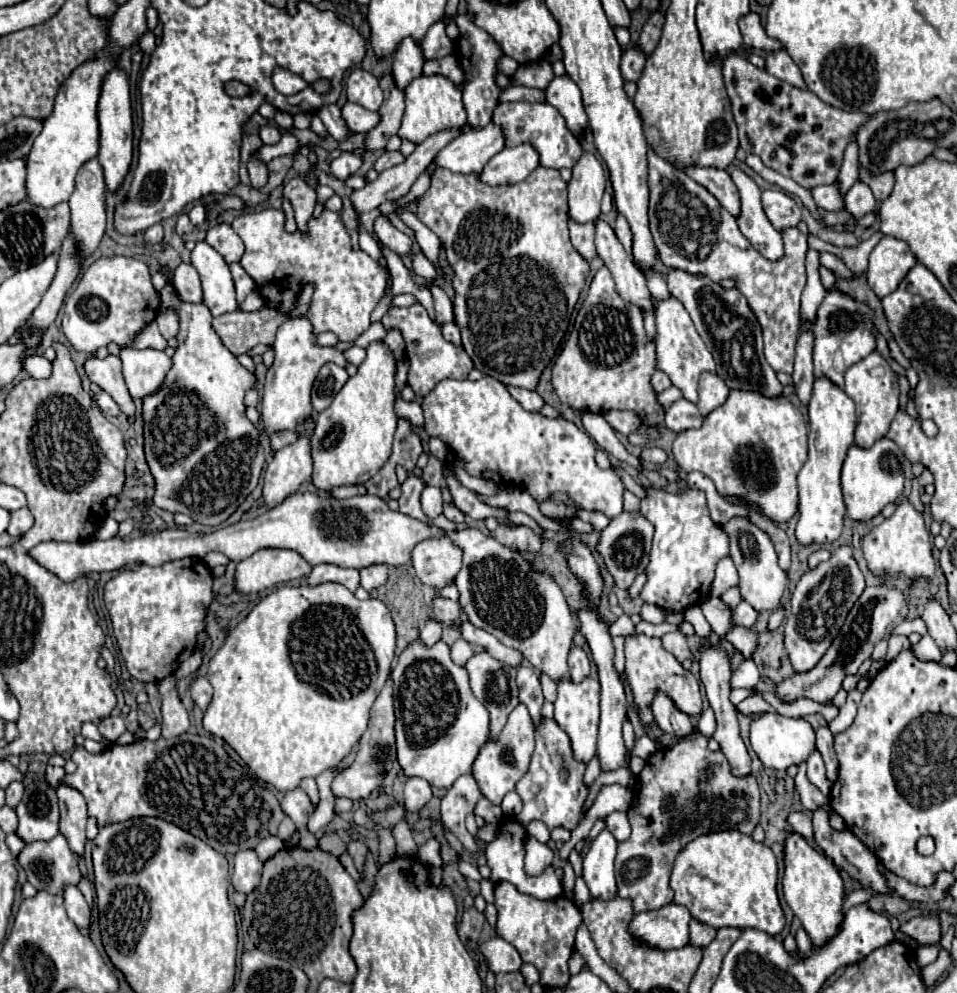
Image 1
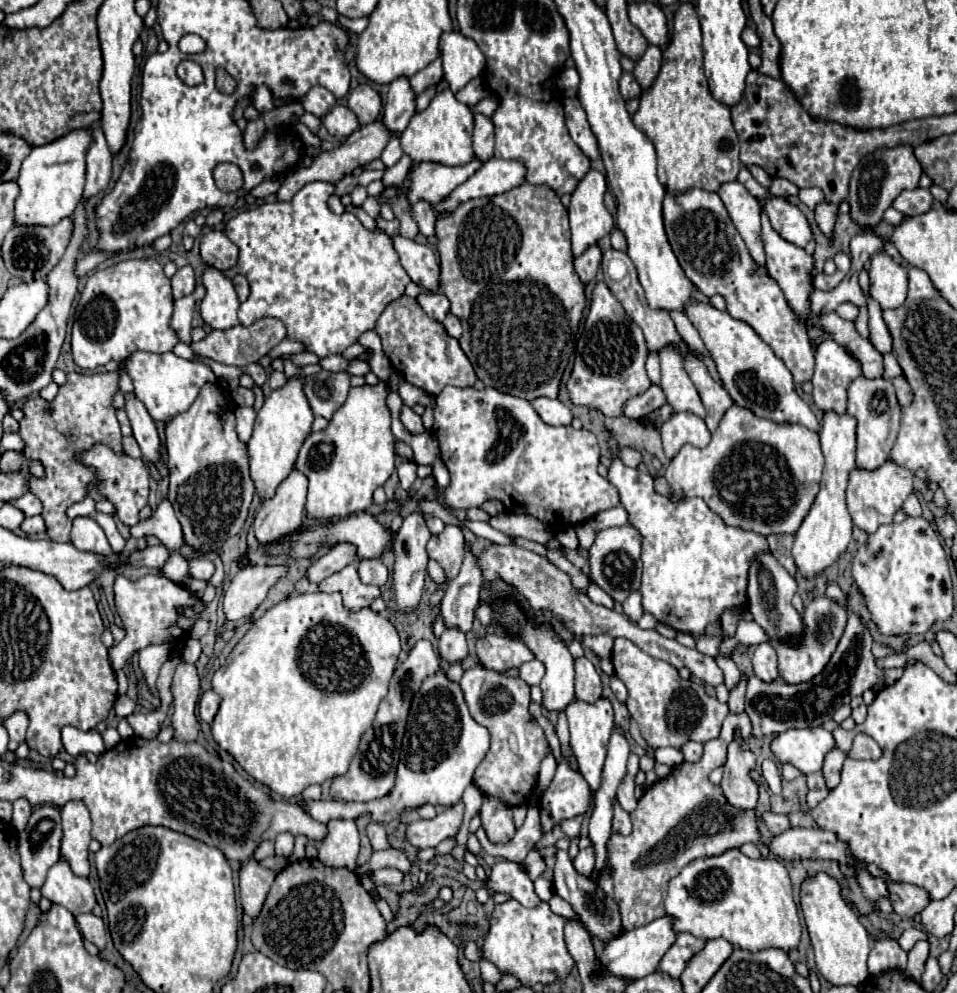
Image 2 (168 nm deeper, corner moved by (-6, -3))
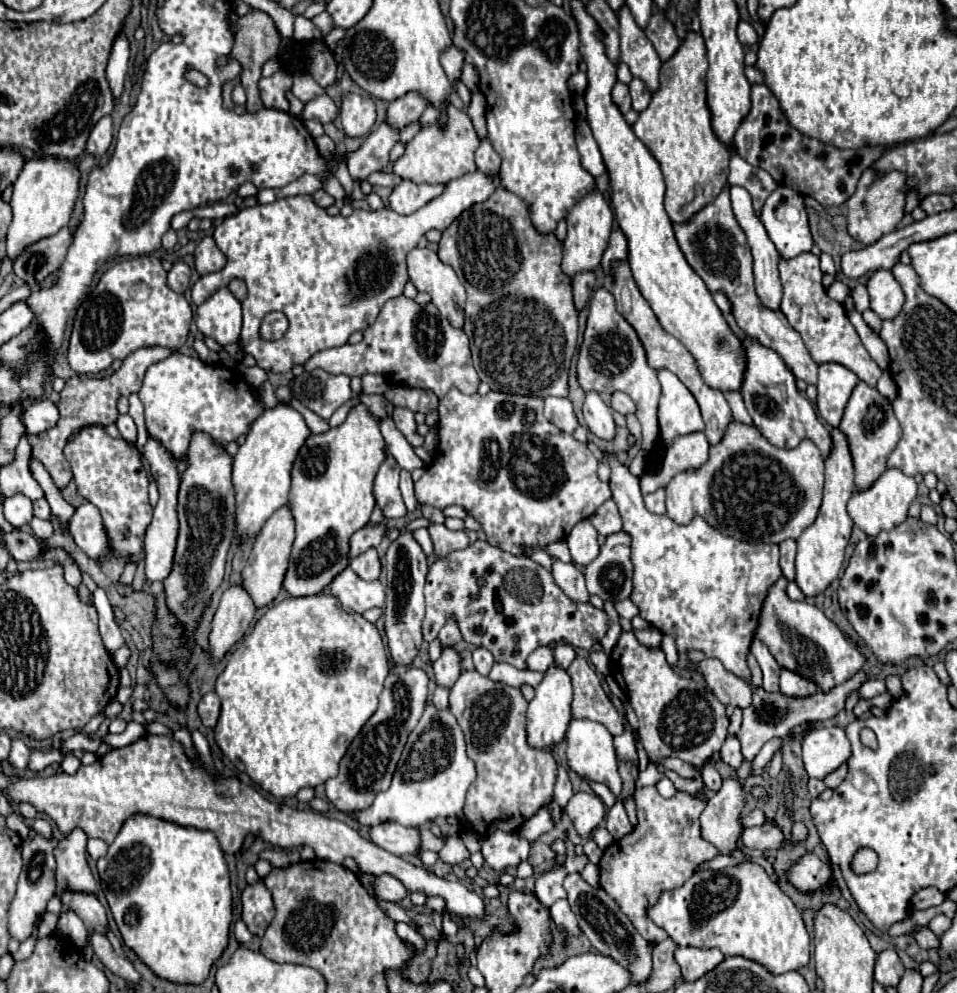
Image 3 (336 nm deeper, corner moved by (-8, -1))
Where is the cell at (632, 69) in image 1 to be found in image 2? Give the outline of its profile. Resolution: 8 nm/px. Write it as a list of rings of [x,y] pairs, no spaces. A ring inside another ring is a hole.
[[[622,72],[622,78],[620,78],[620,92],[622,92],[624,100],[628,100],[628,98],[638,98],[638,96],[640,96],[642,88],[640,88],[640,84],[636,82],[636,78],[634,78],[632,72]]]

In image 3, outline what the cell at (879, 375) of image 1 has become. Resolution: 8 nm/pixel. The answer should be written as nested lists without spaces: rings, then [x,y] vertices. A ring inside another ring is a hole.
[[[858,382],[858,386],[854,388],[848,400],[848,406],[844,410],[838,430],[842,430],[842,434],[848,440],[848,448],[850,448],[852,464],[854,464],[856,490],[866,490],[866,486],[872,486],[880,478],[880,474],[886,470],[886,458],[890,456],[890,452],[894,450],[894,446],[898,444],[902,436],[902,428],[894,416],[892,404],[886,398],[882,398],[876,388],[866,386],[864,382]]]

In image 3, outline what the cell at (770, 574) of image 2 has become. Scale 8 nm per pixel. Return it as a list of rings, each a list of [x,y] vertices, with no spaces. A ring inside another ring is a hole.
[[[784,576],[770,588],[764,600],[756,638],[768,646],[770,654],[782,668],[802,674],[802,678],[810,678],[822,692],[830,692],[834,686],[850,680],[864,664],[864,656],[846,640],[842,630],[824,616],[822,610],[806,602],[792,602],[786,596]]]

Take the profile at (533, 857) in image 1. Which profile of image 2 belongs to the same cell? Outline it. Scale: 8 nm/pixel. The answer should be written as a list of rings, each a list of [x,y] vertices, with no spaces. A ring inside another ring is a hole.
[[[532,848],[532,850],[528,852],[528,856],[524,858],[524,866],[526,866],[528,876],[532,878],[532,881],[544,874],[544,870],[546,870],[546,862],[544,862],[544,858],[540,856],[538,848]]]

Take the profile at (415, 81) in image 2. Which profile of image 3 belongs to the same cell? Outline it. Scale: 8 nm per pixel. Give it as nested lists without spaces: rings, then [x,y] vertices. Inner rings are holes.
[[[410,92],[394,102],[390,102],[386,112],[386,124],[394,130],[402,130],[404,126],[418,122],[422,112],[426,110],[426,102],[418,92]]]

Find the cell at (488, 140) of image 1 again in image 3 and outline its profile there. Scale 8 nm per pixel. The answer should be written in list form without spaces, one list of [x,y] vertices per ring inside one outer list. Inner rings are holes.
[[[404,180],[388,196],[388,208],[394,210],[396,214],[406,216],[428,204],[432,198],[440,196],[442,190],[442,184],[414,184]]]

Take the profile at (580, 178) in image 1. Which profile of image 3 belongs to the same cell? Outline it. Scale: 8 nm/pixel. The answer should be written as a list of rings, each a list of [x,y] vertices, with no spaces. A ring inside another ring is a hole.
[[[598,190],[590,192],[586,198],[582,198],[568,214],[566,224],[568,224],[568,236],[564,240],[564,258],[562,258],[562,272],[568,278],[574,278],[580,272],[590,272],[596,270],[602,254],[608,246],[608,238],[610,238],[610,228],[612,228],[612,220],[614,214],[610,210],[610,206],[606,204],[606,200],[602,198],[602,194]]]

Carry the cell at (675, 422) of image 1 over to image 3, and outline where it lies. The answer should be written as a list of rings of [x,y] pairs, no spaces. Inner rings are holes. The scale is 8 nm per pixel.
[[[692,432],[686,436],[680,436],[674,440],[674,444],[666,450],[664,456],[664,464],[662,470],[656,474],[656,478],[644,478],[644,474],[640,476],[640,490],[642,494],[650,494],[660,486],[666,486],[670,482],[670,478],[674,478],[674,474],[678,472],[686,472],[686,470],[696,470],[698,466],[702,466],[708,458],[708,440],[704,436],[704,432]]]

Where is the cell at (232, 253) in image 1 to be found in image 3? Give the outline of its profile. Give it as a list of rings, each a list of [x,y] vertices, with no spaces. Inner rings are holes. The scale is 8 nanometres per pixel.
[[[210,236],[202,238],[200,244],[194,250],[194,266],[196,266],[196,272],[200,276],[210,274],[210,272],[218,272],[218,270],[222,270],[224,264],[226,264],[226,256],[218,250],[218,246],[214,244],[214,240]]]

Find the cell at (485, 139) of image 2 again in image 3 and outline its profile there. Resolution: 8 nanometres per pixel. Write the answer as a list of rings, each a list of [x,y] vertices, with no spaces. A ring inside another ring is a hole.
[[[488,140],[480,142],[480,148],[476,150],[476,166],[480,172],[484,172],[488,178],[496,176],[500,170],[500,158],[494,152],[492,144]]]

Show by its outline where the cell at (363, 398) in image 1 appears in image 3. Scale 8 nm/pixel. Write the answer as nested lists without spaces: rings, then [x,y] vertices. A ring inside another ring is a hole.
[[[358,404],[356,408],[350,410],[342,426],[330,428],[326,434],[310,436],[294,460],[292,490],[290,490],[288,506],[296,524],[296,538],[292,544],[290,562],[284,576],[284,590],[294,598],[314,596],[324,592],[330,586],[330,582],[350,564],[350,558],[348,558],[350,534],[354,534],[356,530],[360,530],[362,526],[370,522],[372,508],[376,506],[376,500],[372,496],[372,484],[380,464],[386,458],[384,438],[380,434],[378,424],[380,424],[378,418],[370,414],[366,406]]]

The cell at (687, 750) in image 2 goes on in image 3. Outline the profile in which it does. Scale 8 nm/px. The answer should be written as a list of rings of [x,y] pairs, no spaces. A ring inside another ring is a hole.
[[[708,762],[702,766],[702,778],[704,778],[704,782],[706,782],[706,786],[708,786],[710,790],[718,792],[718,790],[722,788],[722,778],[720,778],[718,770],[716,770],[712,764],[708,764]]]

